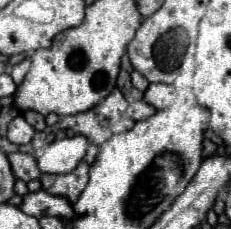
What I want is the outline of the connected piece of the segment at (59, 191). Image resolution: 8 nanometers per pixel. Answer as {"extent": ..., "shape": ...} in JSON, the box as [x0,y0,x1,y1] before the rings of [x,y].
{"extent":[40,161,88,203],"shape":[[[82,161],[68,175],[42,175],[40,183],[46,193],[56,197],[66,197],[70,203],[76,203],[76,199],[84,191],[84,185],[88,183],[88,165]]]}

